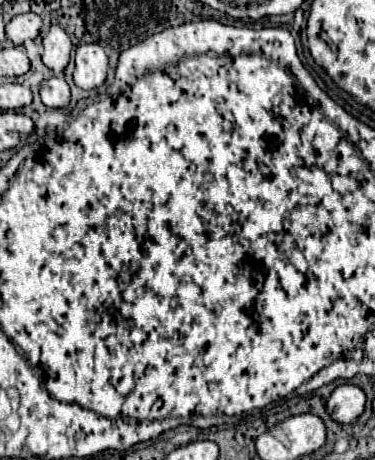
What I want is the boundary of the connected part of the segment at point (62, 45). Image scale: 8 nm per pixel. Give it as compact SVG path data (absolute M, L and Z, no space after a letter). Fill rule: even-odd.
M53 24L47 36L43 38L43 64L51 68L55 74L61 74L69 64L71 48L73 44L67 32L61 26Z

